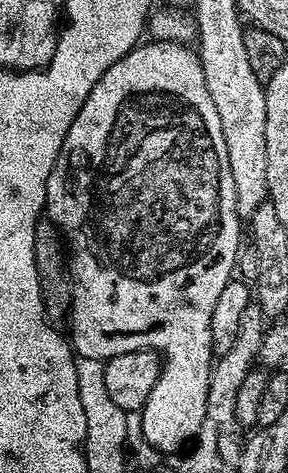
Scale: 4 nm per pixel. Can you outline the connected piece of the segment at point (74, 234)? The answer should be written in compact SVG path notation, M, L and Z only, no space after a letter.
M165 40L141 42L137 44L136 47L129 50L121 60L114 62L114 66L110 66L110 70L106 70L106 74L102 74L102 78L98 78L98 82L94 86L90 98L86 98L86 102L82 102L82 110L78 110L78 114L74 118L74 122L70 126L70 130L62 142L54 170L50 170L50 178L46 182L47 219L51 220L52 223L60 229L63 239L66 241L67 251L70 253L70 271L72 273L72 310L70 313L72 336L70 335L70 343L74 349L75 355L77 357L85 356L86 358L106 361L110 358L114 358L118 354L130 354L131 352L160 353L162 357L160 377L154 386L154 390L150 390L150 398L146 398L146 406L141 411L142 434L144 435L145 445L147 445L149 449L151 449L151 447L157 448L160 452L176 452L183 444L185 444L185 446L191 445L193 441L195 441L196 435L200 433L202 418L206 418L206 394L208 393L208 387L210 386L212 366L214 363L212 339L210 338L210 318L214 314L214 306L218 303L218 298L221 296L223 288L228 285L229 280L233 279L234 273L237 271L238 257L242 251L242 243L240 244L240 224L242 224L242 218L236 212L234 178L230 175L230 154L226 154L226 138L222 138L222 121L218 118L218 109L214 107L214 98L210 98L210 90L206 90L206 78L202 74L200 57L193 49L192 52L190 49L191 47L189 47L188 44L171 44Z

